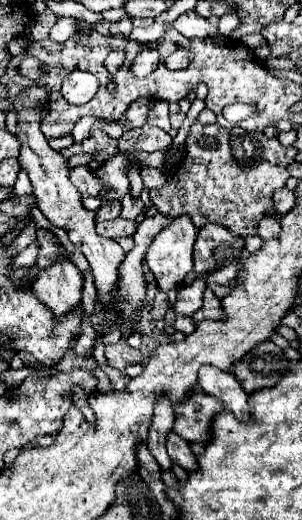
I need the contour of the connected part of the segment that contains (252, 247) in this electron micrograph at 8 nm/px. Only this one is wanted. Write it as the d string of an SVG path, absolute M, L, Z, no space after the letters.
M252 235L252 237L246 237L244 239L244 249L242 249L242 257L246 257L246 255L252 255L252 253L256 253L260 247L264 245L264 241L258 237L258 235Z

